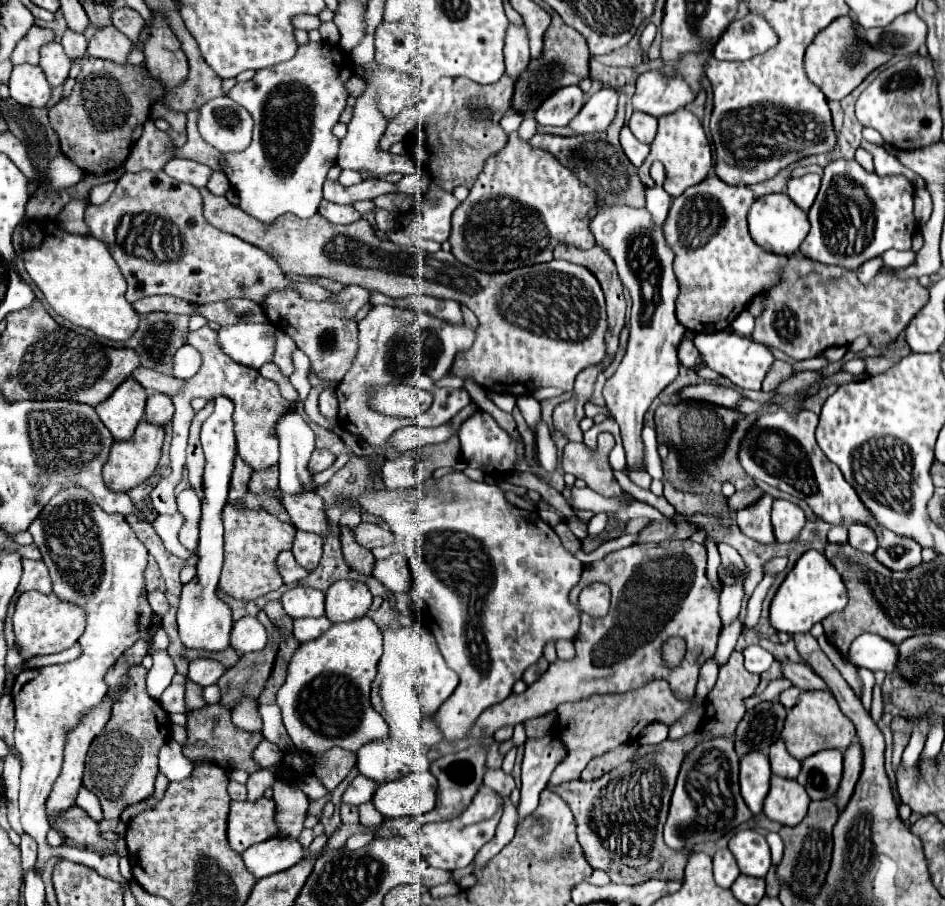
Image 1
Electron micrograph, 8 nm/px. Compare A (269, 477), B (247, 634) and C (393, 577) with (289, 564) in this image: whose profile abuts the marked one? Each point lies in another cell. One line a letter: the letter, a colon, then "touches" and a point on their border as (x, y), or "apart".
A: apart
B: apart
C: apart

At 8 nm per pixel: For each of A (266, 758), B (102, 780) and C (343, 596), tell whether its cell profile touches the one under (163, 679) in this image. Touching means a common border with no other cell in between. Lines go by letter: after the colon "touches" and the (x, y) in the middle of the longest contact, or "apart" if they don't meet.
A: apart
B: touches (146, 689)
C: apart

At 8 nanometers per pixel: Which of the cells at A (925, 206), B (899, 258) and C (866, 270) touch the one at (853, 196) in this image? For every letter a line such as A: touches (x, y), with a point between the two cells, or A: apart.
A: touches (913, 208)
B: touches (896, 249)
C: touches (866, 260)

